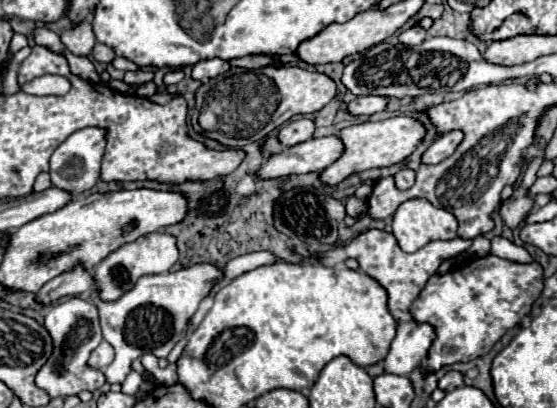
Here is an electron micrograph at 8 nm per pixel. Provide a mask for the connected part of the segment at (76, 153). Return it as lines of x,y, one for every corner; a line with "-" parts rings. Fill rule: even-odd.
87,127
81,131
75,131
71,137
67,137
51,155
51,181
59,189
67,189
73,195
81,195
85,189
91,189
99,179
99,167
105,153
105,129
99,127

